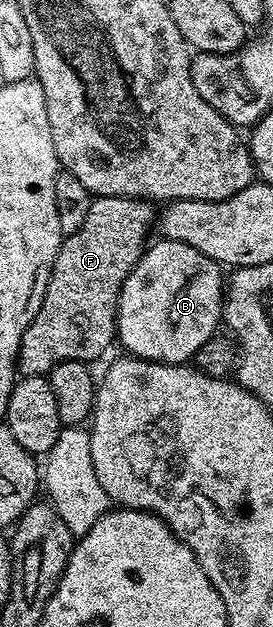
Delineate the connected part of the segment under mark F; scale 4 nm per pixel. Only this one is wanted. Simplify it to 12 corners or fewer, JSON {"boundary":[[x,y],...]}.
{"boundary":[[93,197],[61,241],[21,375],[92,364],[116,338],[151,201]]}

